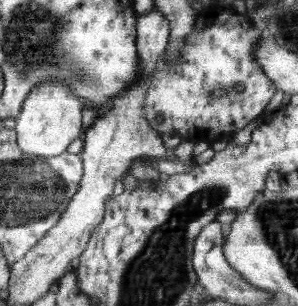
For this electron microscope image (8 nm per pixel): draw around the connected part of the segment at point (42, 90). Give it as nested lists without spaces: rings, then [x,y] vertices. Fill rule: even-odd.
[[[45,81],[28,93],[21,114],[16,118],[15,128],[21,150],[36,157],[57,157],[64,154],[73,140],[82,138],[83,98],[77,96],[70,86],[63,82]]]

